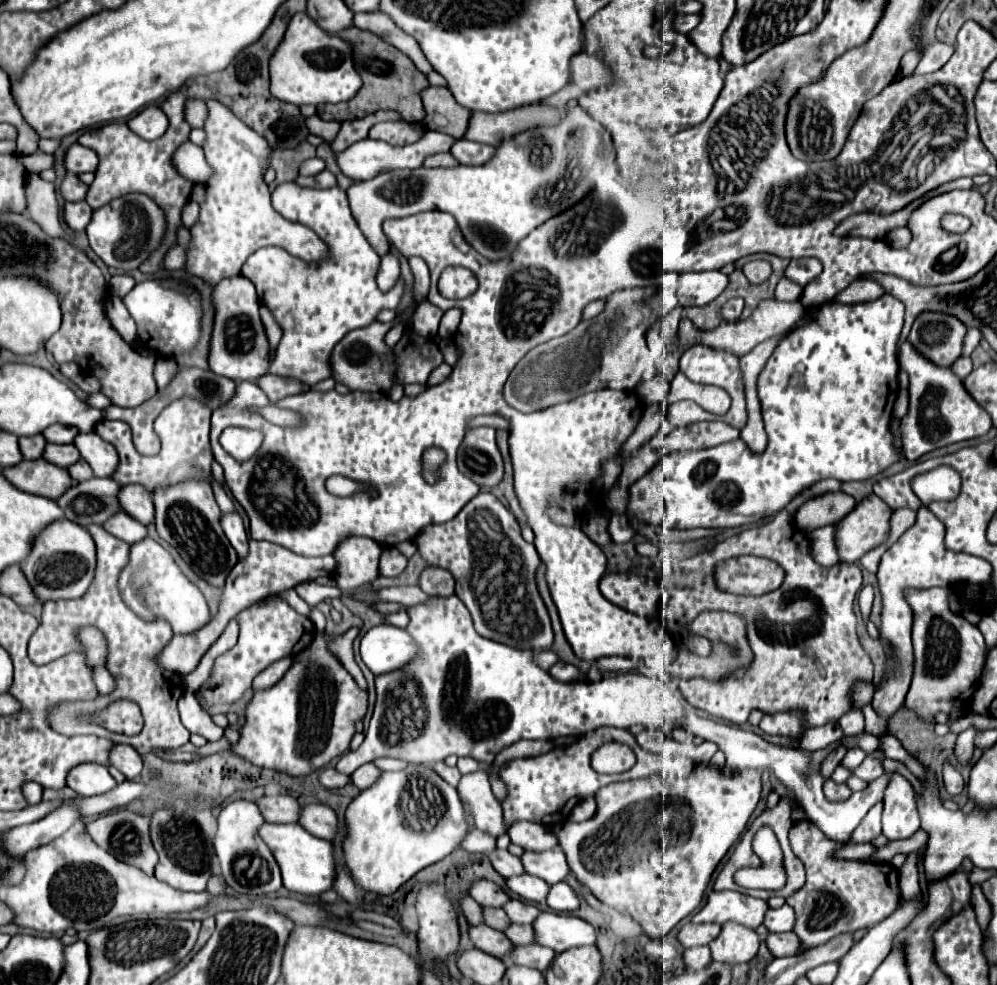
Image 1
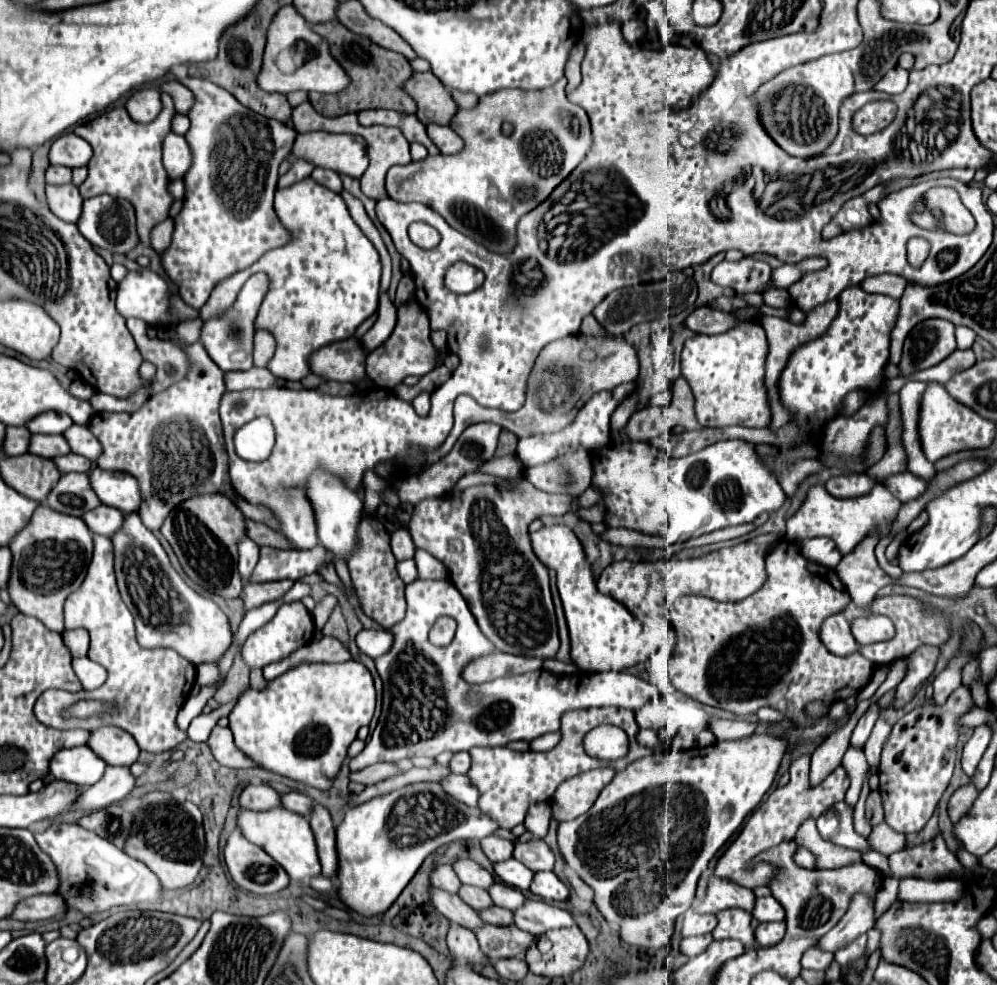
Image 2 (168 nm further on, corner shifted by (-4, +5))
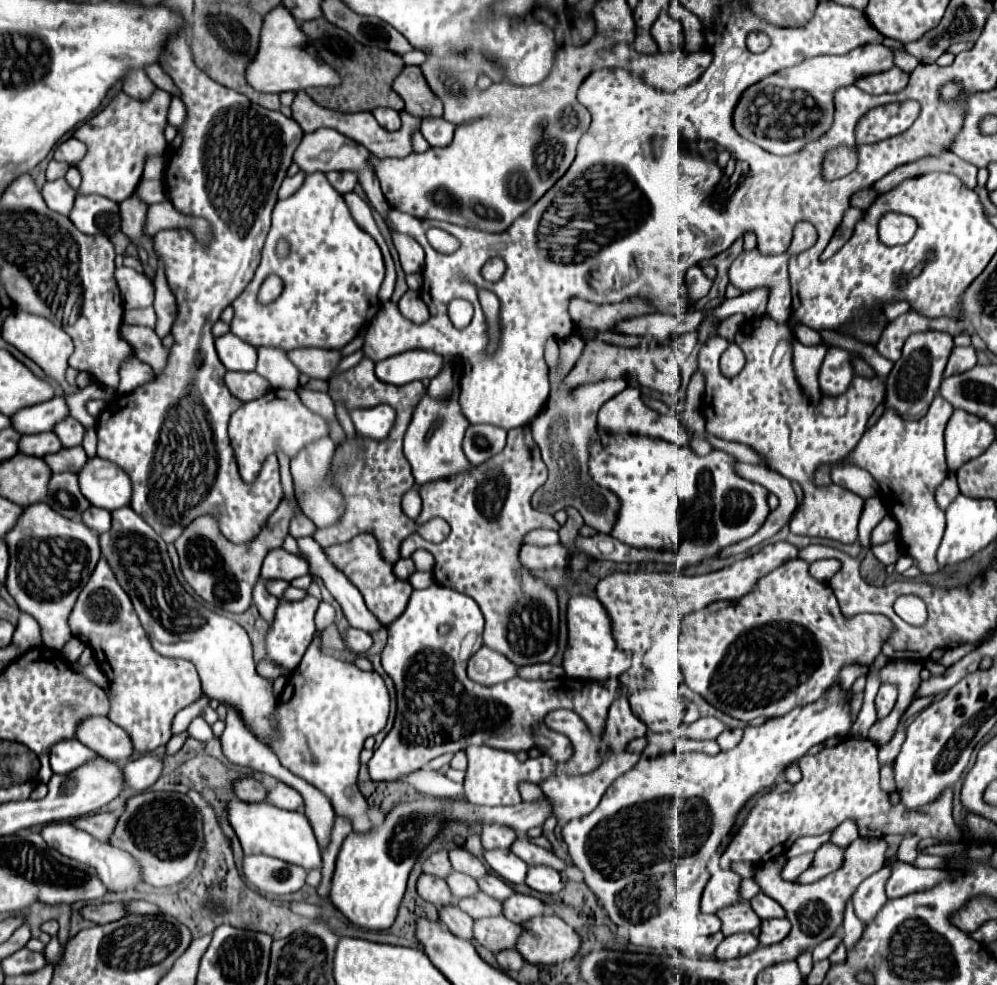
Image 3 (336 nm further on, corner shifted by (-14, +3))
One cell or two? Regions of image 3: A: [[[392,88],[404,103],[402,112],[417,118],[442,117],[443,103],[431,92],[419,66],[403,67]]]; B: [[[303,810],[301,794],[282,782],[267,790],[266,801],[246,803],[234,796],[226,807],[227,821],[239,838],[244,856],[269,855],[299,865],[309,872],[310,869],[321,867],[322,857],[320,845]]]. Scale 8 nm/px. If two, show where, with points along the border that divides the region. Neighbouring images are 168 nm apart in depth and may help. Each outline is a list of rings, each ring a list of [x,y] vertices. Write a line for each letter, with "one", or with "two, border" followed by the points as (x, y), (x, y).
A: one
B: two, border (266, 800), (280, 808), (302, 811)

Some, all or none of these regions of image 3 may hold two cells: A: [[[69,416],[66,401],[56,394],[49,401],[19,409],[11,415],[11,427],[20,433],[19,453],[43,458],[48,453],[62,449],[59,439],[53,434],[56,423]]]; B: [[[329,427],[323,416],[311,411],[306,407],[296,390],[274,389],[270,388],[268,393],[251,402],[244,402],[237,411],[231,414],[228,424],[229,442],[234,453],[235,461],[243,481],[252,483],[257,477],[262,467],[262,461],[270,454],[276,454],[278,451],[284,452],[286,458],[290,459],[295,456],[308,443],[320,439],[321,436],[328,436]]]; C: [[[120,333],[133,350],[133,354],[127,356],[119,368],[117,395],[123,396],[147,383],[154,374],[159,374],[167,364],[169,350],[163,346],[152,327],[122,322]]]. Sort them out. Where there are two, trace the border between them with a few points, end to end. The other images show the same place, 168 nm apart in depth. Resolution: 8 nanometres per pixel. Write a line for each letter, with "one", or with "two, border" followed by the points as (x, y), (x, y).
A: two, border (52, 430), (36, 432), (20, 435)
B: one
C: two, border (133, 353), (140, 360), (143, 360), (154, 373)

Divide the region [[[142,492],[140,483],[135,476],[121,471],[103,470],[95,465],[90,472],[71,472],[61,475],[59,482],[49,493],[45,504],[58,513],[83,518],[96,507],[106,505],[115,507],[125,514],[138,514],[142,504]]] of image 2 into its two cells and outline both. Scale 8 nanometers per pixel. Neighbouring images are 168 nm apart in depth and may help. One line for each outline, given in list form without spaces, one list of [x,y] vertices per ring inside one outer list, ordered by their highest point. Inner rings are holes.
[[[95,465],[89,472],[92,489],[102,505],[115,507],[125,514],[138,514],[142,500],[140,483],[135,476],[121,471],[103,470]]]
[[[71,472],[61,475],[45,504],[58,513],[83,518],[100,507],[102,501],[92,489],[89,472]]]

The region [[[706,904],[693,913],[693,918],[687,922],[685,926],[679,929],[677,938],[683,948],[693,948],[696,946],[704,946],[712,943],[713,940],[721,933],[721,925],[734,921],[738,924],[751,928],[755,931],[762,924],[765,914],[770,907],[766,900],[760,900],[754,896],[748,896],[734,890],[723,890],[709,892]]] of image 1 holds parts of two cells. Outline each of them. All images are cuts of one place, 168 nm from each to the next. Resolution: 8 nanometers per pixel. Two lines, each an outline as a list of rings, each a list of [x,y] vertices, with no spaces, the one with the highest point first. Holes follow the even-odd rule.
[[[712,890],[708,895],[706,904],[693,913],[693,923],[722,925],[734,921],[755,931],[762,924],[770,907],[766,900],[734,890]]]
[[[687,922],[679,929],[677,938],[683,948],[693,948],[712,943],[721,933],[721,925],[717,923],[693,923]]]

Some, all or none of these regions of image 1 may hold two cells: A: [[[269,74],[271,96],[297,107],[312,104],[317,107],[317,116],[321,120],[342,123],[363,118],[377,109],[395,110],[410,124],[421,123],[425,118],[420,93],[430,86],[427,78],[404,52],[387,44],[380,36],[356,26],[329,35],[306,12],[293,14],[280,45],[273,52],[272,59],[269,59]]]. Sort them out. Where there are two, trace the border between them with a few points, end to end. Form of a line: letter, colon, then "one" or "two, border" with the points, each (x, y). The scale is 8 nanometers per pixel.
A: two, border (334, 35), (351, 46), (352, 65), (362, 84), (347, 101), (322, 102), (316, 106)

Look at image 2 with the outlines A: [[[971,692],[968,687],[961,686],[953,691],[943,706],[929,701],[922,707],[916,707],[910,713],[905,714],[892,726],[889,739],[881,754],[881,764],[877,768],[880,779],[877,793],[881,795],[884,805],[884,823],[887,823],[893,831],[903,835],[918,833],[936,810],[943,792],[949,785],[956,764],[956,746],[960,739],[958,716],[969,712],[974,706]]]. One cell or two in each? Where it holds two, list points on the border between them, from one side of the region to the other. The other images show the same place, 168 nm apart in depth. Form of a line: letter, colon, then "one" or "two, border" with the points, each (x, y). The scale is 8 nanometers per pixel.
A: one

